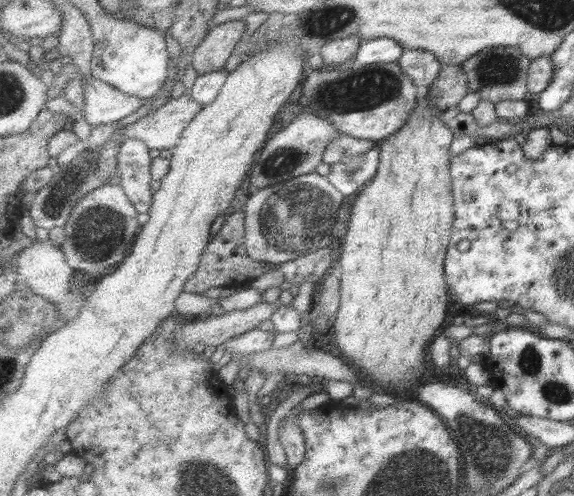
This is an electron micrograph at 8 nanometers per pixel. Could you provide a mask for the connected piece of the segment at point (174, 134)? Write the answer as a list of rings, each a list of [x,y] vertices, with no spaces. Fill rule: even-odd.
[[[182,95],[177,98],[170,98],[164,105],[160,106],[156,110],[151,110],[149,114],[140,117],[137,121],[124,127],[120,126],[123,128],[122,142],[125,141],[126,138],[140,138],[140,140],[144,140],[151,149],[157,149],[162,153],[172,151],[174,147],[178,146],[185,128],[190,126],[190,123],[196,119],[196,115],[200,113],[204,106],[206,106],[206,104],[200,104],[200,102],[198,102],[198,100],[194,100],[191,95]]]

